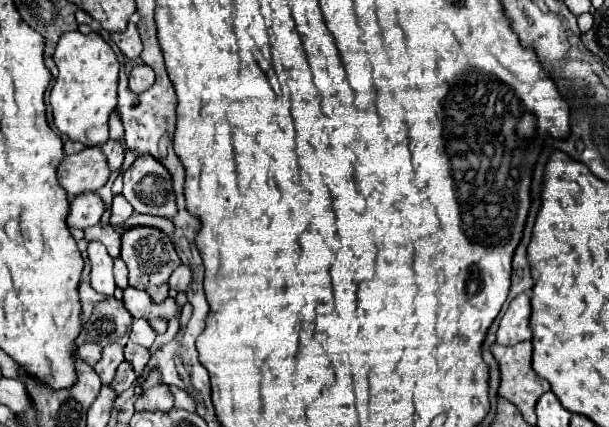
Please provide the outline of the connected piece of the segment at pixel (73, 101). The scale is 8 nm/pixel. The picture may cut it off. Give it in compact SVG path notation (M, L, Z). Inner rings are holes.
M80 31L64 33L56 45L54 51L54 63L58 67L58 79L50 93L50 105L54 113L54 125L60 133L68 135L72 141L80 141L86 147L100 147L104 141L109 139L108 121L112 111L118 105L118 71L120 63L112 51L112 47L98 35L82 35Z

